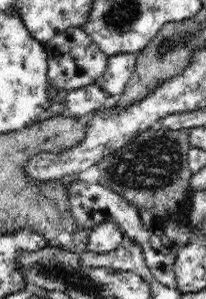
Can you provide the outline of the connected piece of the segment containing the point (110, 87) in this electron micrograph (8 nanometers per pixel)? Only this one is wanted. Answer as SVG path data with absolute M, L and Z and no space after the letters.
M124 53L112 55L107 58L107 65L102 76L95 82L115 100L126 88L126 84L135 69L137 55Z

